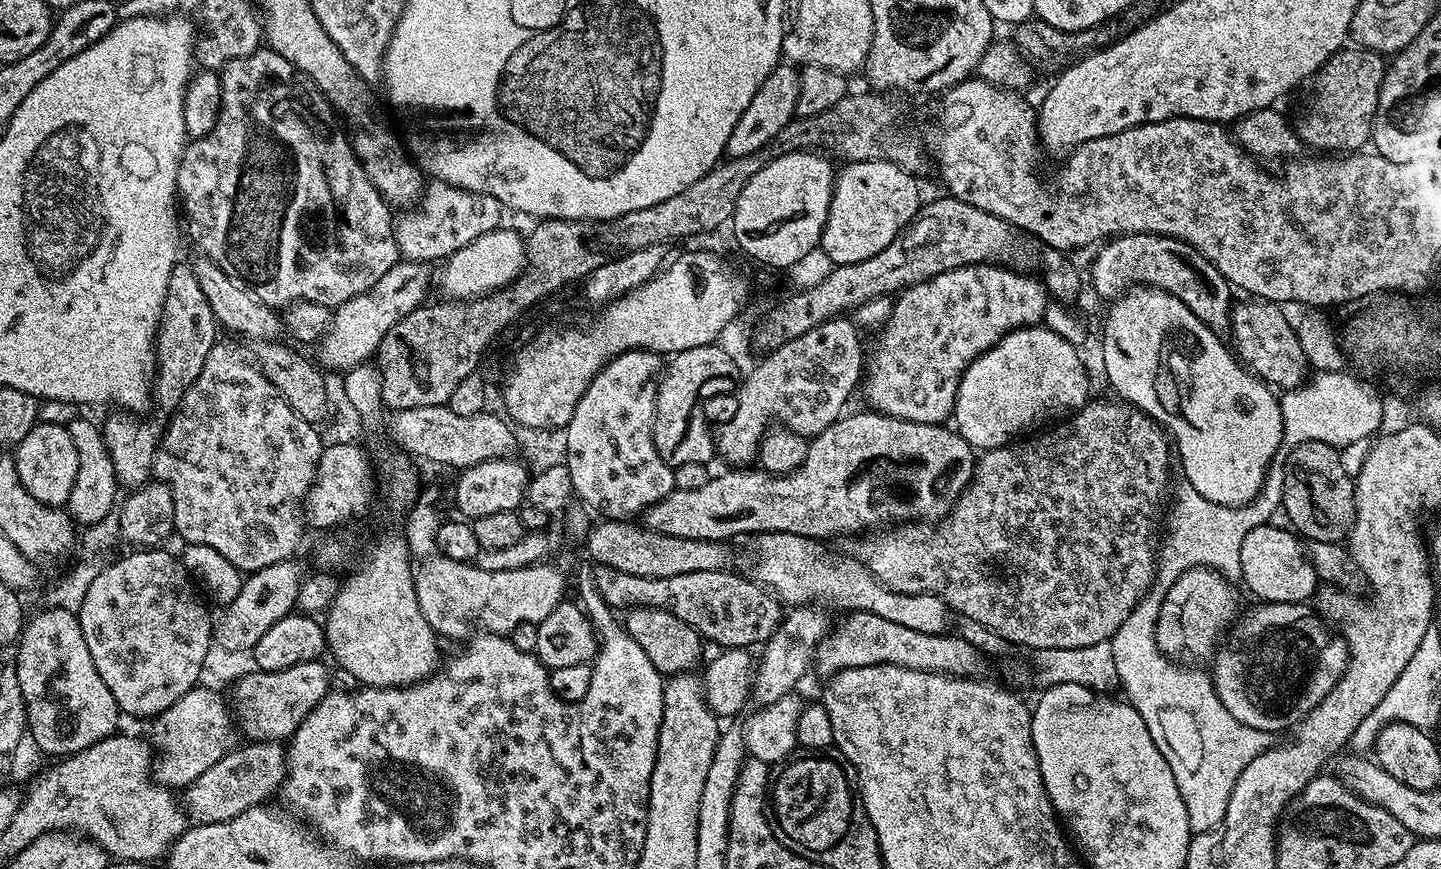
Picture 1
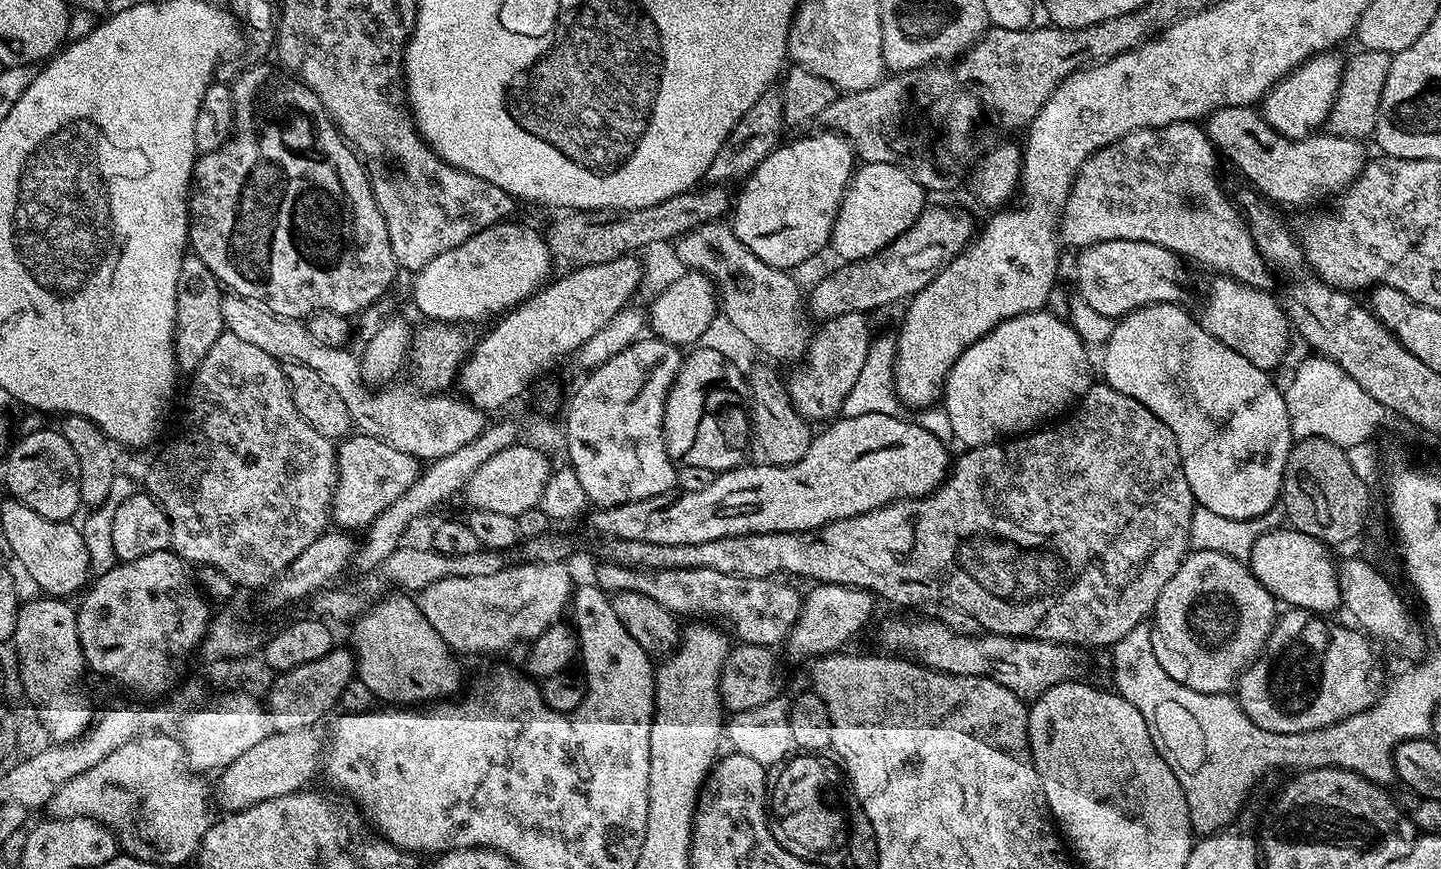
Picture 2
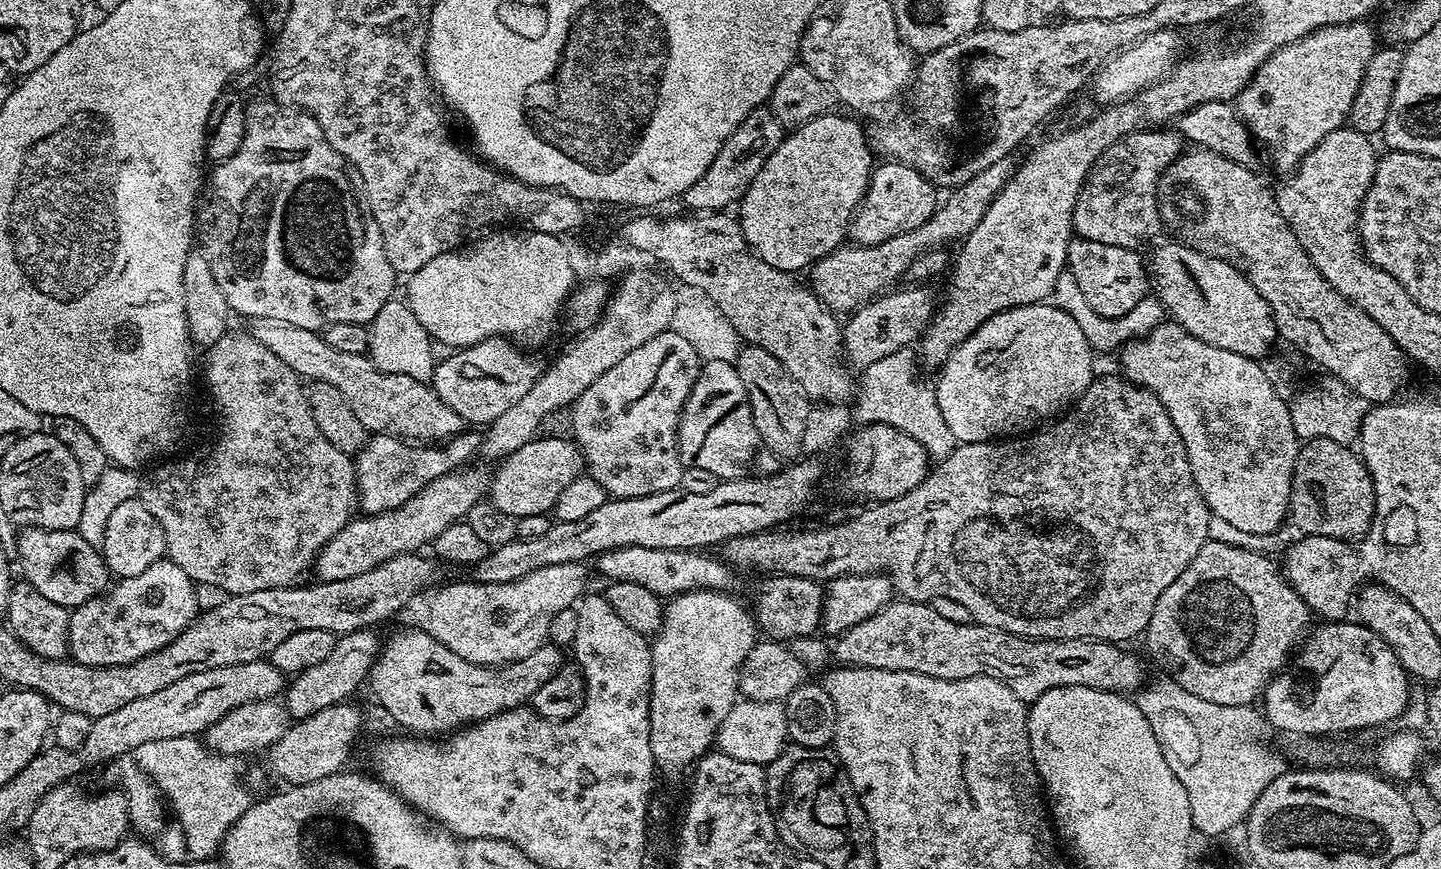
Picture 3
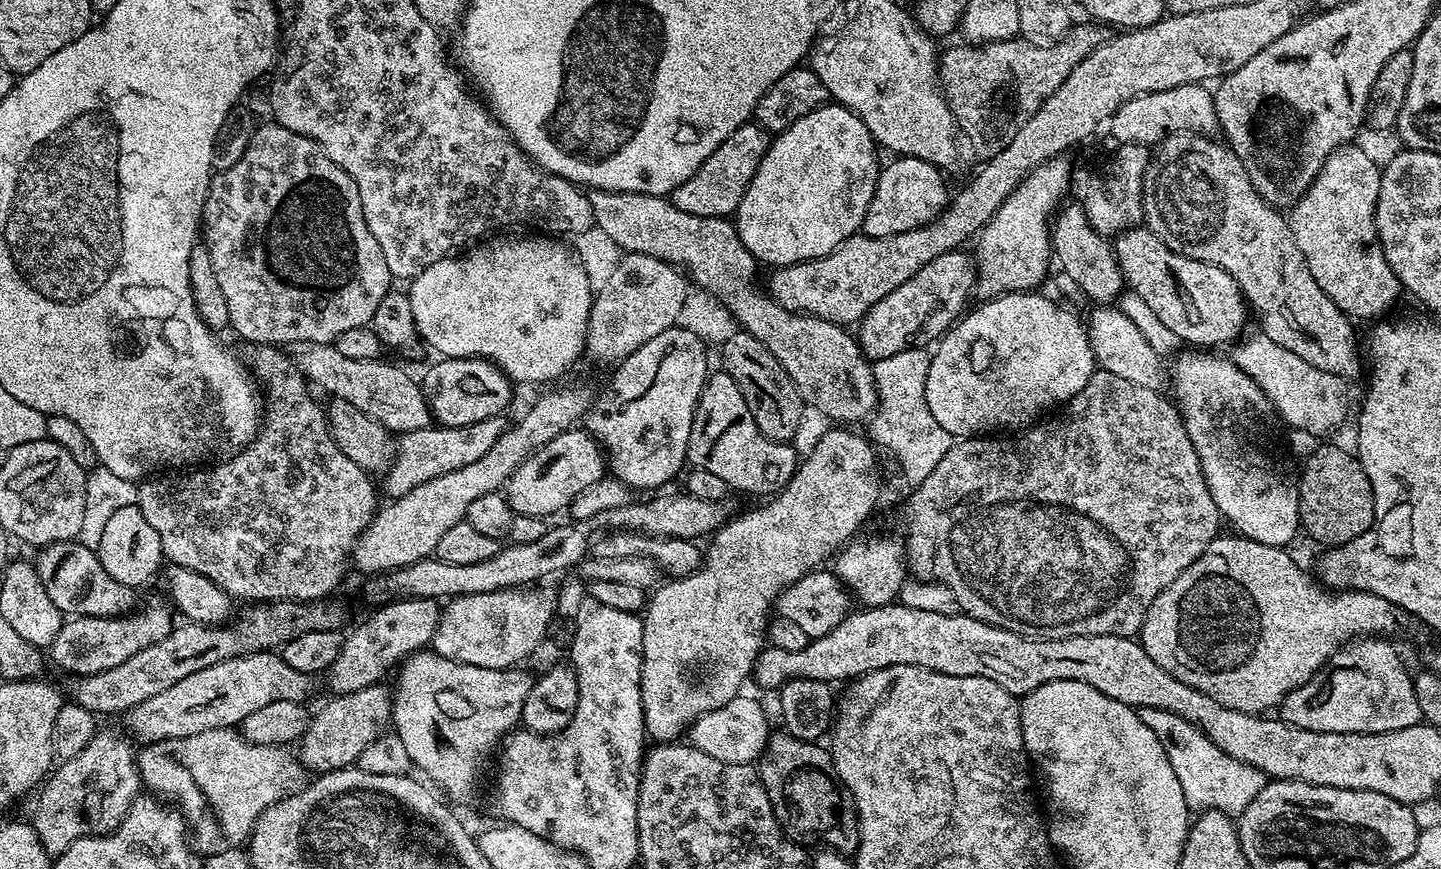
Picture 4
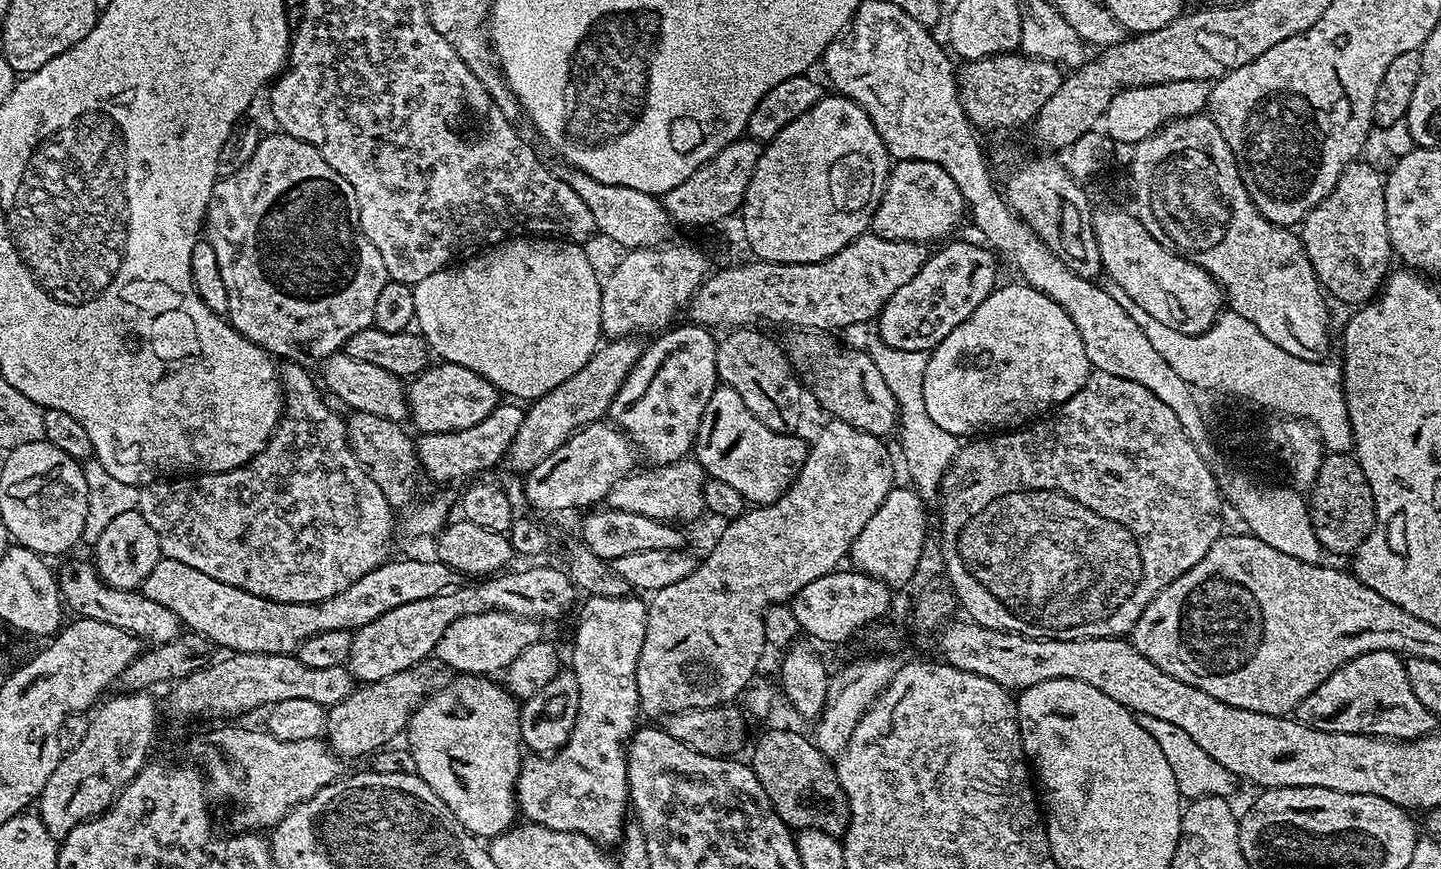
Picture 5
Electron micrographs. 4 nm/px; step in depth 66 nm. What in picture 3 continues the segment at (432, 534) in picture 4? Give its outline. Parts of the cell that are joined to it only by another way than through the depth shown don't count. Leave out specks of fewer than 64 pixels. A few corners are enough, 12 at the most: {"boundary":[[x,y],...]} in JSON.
{"boundary":[[463,466],[389,512],[349,520],[316,554],[317,581],[420,552],[490,492]]}

